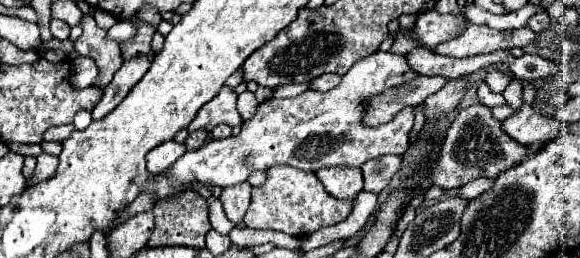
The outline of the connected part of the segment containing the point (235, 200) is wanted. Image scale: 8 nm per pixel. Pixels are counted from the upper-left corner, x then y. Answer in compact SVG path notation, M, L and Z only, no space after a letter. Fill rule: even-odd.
M244 182L244 184L224 188L220 202L224 204L226 216L238 226L244 220L244 214L246 214L248 204L250 204L250 184Z

